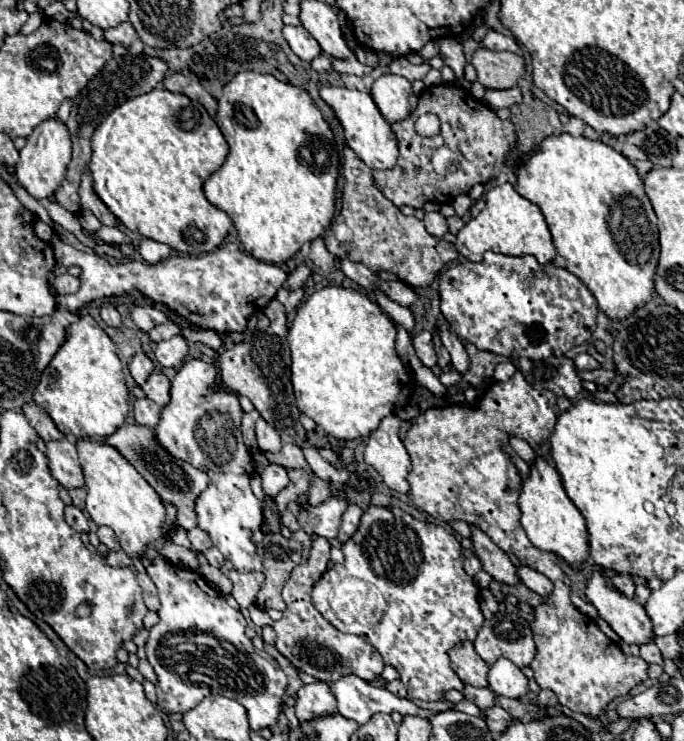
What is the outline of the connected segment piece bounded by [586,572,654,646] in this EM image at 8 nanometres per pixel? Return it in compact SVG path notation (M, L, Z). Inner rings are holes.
M594 572L590 578L586 596L596 606L600 618L612 626L622 642L642 646L654 640L652 620L648 618L644 606L614 590L600 572Z

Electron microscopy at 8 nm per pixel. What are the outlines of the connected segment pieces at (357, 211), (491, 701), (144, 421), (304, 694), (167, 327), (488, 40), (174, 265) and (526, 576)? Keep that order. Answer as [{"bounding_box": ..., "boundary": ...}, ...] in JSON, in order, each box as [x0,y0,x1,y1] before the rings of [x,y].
[{"bounding_box":[326,150,458,288],"boundary":[[[344,150],[344,188],[342,188],[342,212],[336,224],[346,224],[352,230],[350,240],[338,240],[334,232],[326,238],[326,248],[338,256],[354,262],[362,262],[372,272],[392,272],[410,288],[430,286],[446,264],[458,258],[454,244],[444,238],[434,238],[426,232],[424,222],[416,216],[404,216],[376,186],[372,168],[364,166],[354,150]]]},{"bounding_box":[464,686,496,710],"boundary":[[[464,686],[464,696],[466,700],[476,702],[476,706],[480,706],[482,710],[488,710],[496,704],[496,694],[490,688],[474,688],[474,686]]]},{"bounding_box":[132,398,162,428],"boundary":[[[150,398],[134,400],[134,406],[132,406],[132,408],[134,408],[134,418],[136,418],[138,424],[150,426],[150,428],[154,428],[154,426],[158,424],[162,408],[160,408],[156,402],[152,402]]]},{"bounding_box":[296,682,338,722],"boundary":[[[316,682],[316,684],[306,684],[298,690],[296,716],[300,722],[308,722],[308,720],[336,714],[336,712],[338,708],[336,708],[336,700],[330,684]]]},{"bounding_box":[148,322,180,342],"boundary":[[[166,322],[166,324],[156,326],[156,328],[152,328],[148,332],[148,336],[150,336],[152,342],[162,342],[162,340],[168,340],[168,338],[172,338],[176,334],[180,334],[180,328],[174,322]]]},{"bounding_box":[482,30,520,52],"boundary":[[[490,30],[486,34],[482,46],[488,48],[488,50],[508,50],[508,52],[518,52],[520,50],[520,46],[518,46],[518,42],[514,38],[508,38],[508,36],[504,36],[504,34],[496,32],[496,30]]]},{"bounding_box":[52,240,286,332],"boundary":[[[52,240],[52,250],[58,264],[80,268],[80,290],[68,298],[60,298],[60,308],[76,312],[92,300],[104,296],[116,298],[136,288],[150,300],[166,304],[170,310],[178,312],[192,324],[216,332],[242,332],[246,328],[248,316],[254,310],[264,308],[286,282],[286,272],[282,268],[256,260],[234,242],[202,256],[170,256],[158,264],[142,264],[138,260],[130,260],[116,266],[108,264],[94,252],[80,252],[64,240]]]},{"bounding_box":[518,564,554,596],"boundary":[[[520,564],[520,566],[518,566],[518,574],[520,574],[522,584],[524,584],[524,586],[528,586],[530,590],[538,592],[540,596],[550,596],[550,594],[552,594],[554,584],[552,584],[544,574],[540,574],[540,572],[536,572],[536,570],[532,570],[532,568],[528,568],[528,566],[524,566],[524,564]]]}]

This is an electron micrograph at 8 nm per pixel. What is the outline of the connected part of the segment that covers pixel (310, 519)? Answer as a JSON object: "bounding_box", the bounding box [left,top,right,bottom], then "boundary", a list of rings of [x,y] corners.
{"bounding_box":[298,498,348,540],"boundary":[[[330,498],[320,506],[302,506],[298,522],[306,534],[318,534],[328,540],[334,540],[338,536],[338,528],[342,522],[342,514],[346,510],[348,502],[342,498]]]}

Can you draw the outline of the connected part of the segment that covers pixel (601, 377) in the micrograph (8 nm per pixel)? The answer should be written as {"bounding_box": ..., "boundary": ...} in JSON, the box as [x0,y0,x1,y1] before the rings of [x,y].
{"bounding_box":[580,368,616,386],"boundary":[[[606,368],[590,370],[590,372],[580,372],[582,380],[590,380],[590,382],[596,382],[596,384],[604,384],[604,386],[608,386],[614,376],[616,376],[616,370],[606,370]]]}

